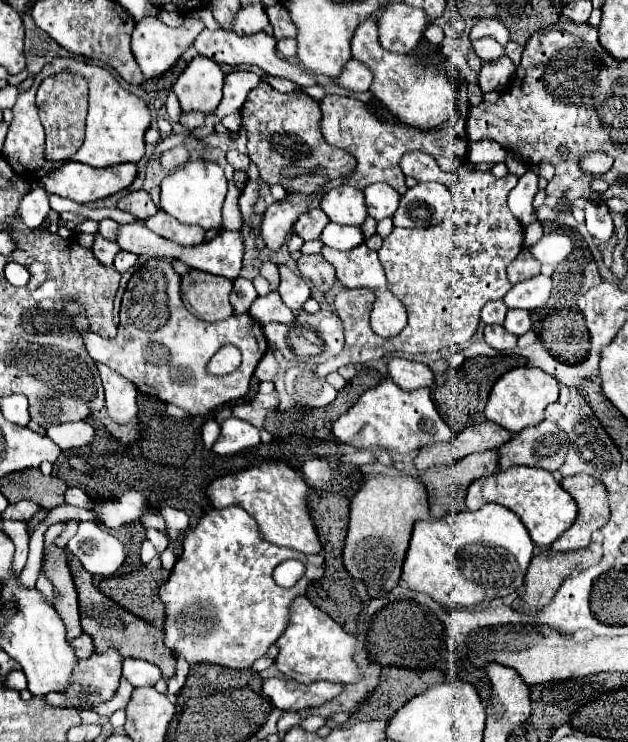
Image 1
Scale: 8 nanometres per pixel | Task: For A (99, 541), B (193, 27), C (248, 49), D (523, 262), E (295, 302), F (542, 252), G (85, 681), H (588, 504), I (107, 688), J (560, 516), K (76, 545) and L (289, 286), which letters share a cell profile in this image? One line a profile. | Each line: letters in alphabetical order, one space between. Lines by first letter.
A K
B
C
D
E L
F
G I
H
J

